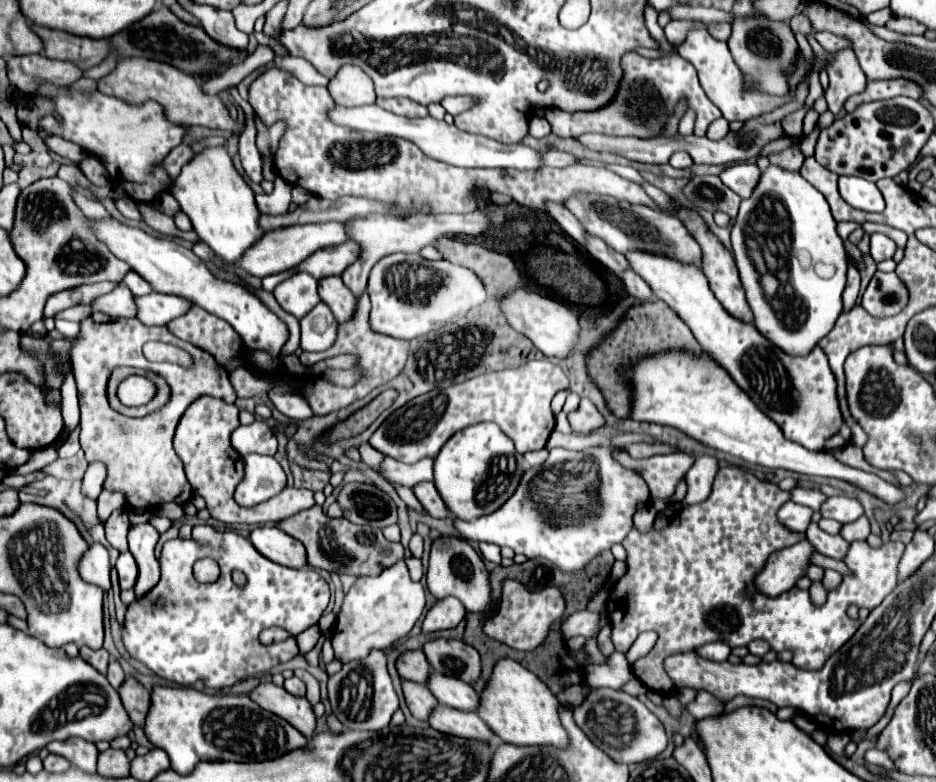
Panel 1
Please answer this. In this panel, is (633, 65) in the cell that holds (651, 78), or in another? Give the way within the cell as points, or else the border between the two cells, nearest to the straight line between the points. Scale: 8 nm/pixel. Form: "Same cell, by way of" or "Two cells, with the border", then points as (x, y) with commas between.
Same cell, by way of (647, 72)

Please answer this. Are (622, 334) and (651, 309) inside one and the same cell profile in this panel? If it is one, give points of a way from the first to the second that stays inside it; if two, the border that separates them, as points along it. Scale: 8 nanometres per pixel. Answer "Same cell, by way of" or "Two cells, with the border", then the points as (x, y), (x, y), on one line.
Same cell, by way of (646, 323)

